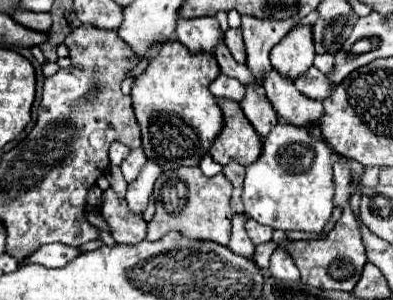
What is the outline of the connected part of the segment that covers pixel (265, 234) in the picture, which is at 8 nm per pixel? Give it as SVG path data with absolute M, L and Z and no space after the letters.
M247 220L245 224L245 230L251 238L251 242L257 246L257 244L263 244L263 242L271 242L271 236L273 236L273 230L267 228L267 226L259 226L255 220Z

